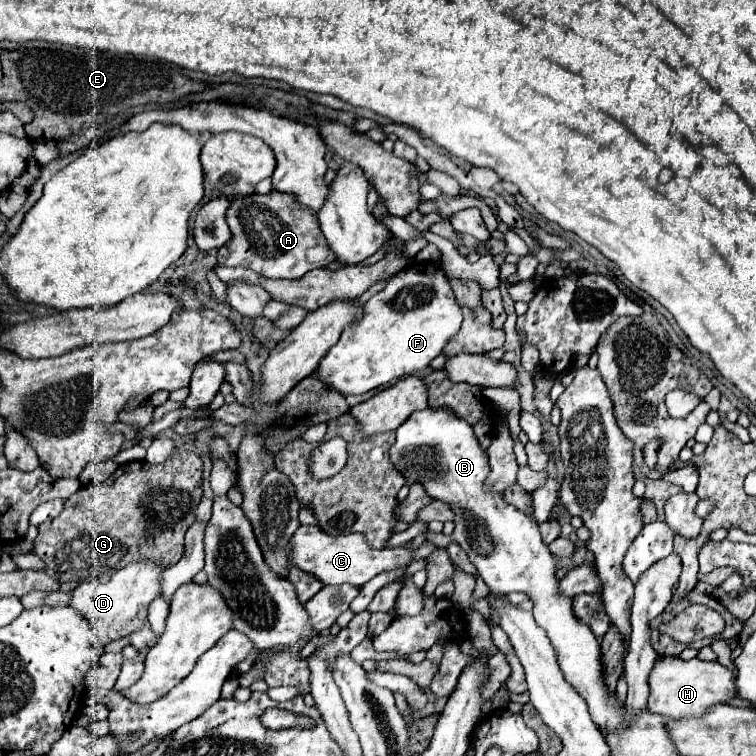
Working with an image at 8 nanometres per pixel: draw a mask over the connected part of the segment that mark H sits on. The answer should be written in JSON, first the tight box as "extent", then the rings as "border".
{"extent":[648,656,738,720],"border":[[[662,656],[656,660],[650,672],[650,696],[648,710],[666,716],[668,720],[682,720],[692,716],[704,716],[712,704],[722,704],[738,696],[736,676],[720,662],[704,662],[698,658],[680,660],[678,656]]]}

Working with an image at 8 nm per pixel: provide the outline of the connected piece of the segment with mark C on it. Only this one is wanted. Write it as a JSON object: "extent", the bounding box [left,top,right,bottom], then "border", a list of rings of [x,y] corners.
{"extent":[290,526,426,586],"border":[[[300,526],[296,534],[292,536],[292,554],[290,564],[296,564],[300,570],[306,570],[314,574],[322,584],[354,584],[364,586],[368,580],[382,572],[400,570],[406,568],[418,548],[426,542],[426,538],[420,534],[414,540],[398,546],[398,548],[372,548],[368,540],[360,534],[344,534],[344,536],[330,536],[318,526]]]}

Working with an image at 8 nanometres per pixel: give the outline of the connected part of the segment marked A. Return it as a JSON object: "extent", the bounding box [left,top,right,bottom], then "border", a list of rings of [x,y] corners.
{"extent":[218,190,336,280],"border":[[[272,190],[270,194],[252,194],[252,200],[236,198],[226,212],[226,220],[232,238],[218,250],[218,264],[248,266],[266,278],[295,280],[336,260],[336,254],[330,254],[316,214],[292,194]]]}

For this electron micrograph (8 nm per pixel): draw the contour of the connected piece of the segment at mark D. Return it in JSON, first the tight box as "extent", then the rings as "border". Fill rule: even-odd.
{"extent":[70,560,166,646],"border":[[[142,560],[142,562],[132,562],[124,568],[120,568],[108,582],[96,582],[88,580],[80,584],[72,592],[70,606],[82,612],[94,632],[96,638],[100,640],[102,646],[106,646],[112,640],[118,640],[122,636],[130,636],[132,632],[144,628],[148,624],[146,620],[146,610],[154,598],[160,596],[160,576],[166,572],[166,564],[152,564],[152,560]]]}

